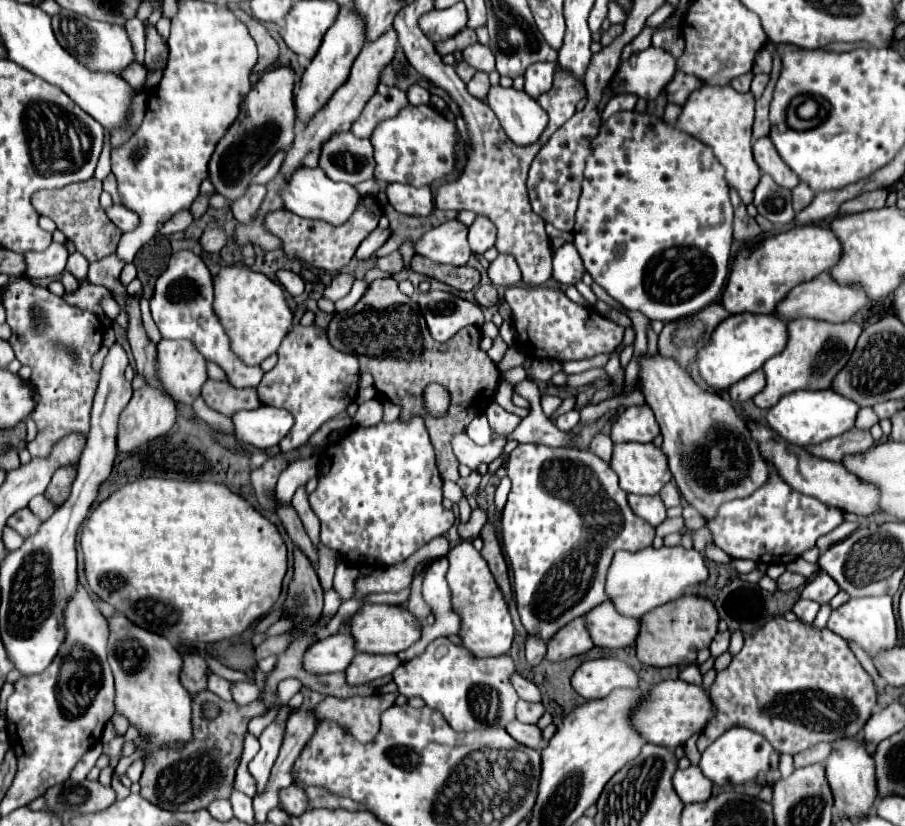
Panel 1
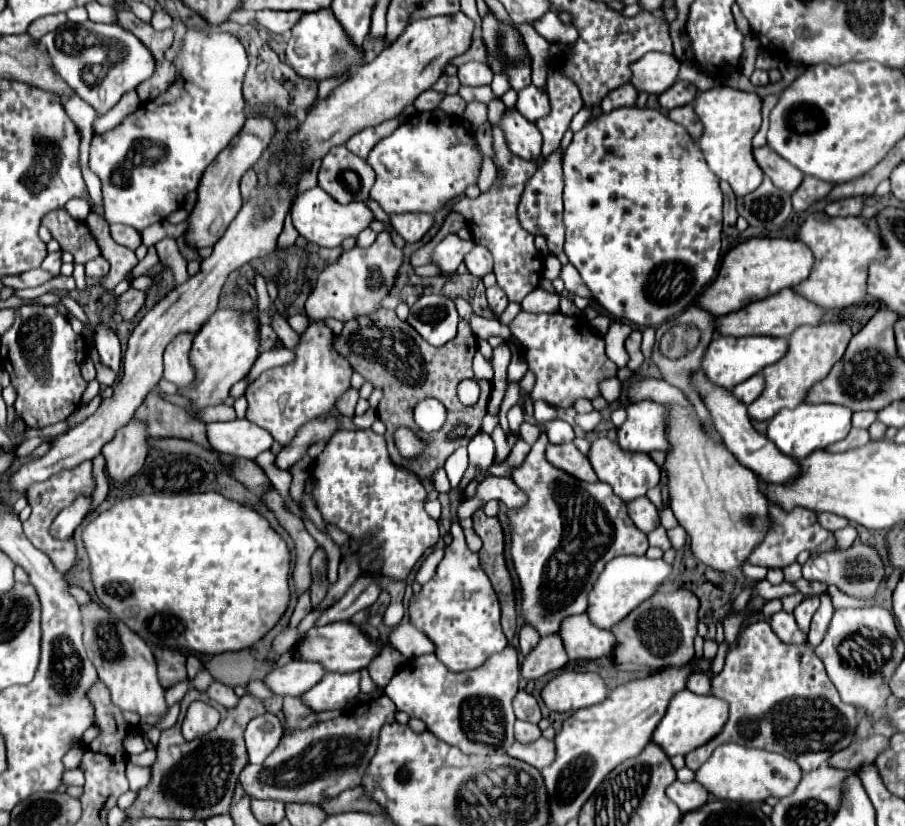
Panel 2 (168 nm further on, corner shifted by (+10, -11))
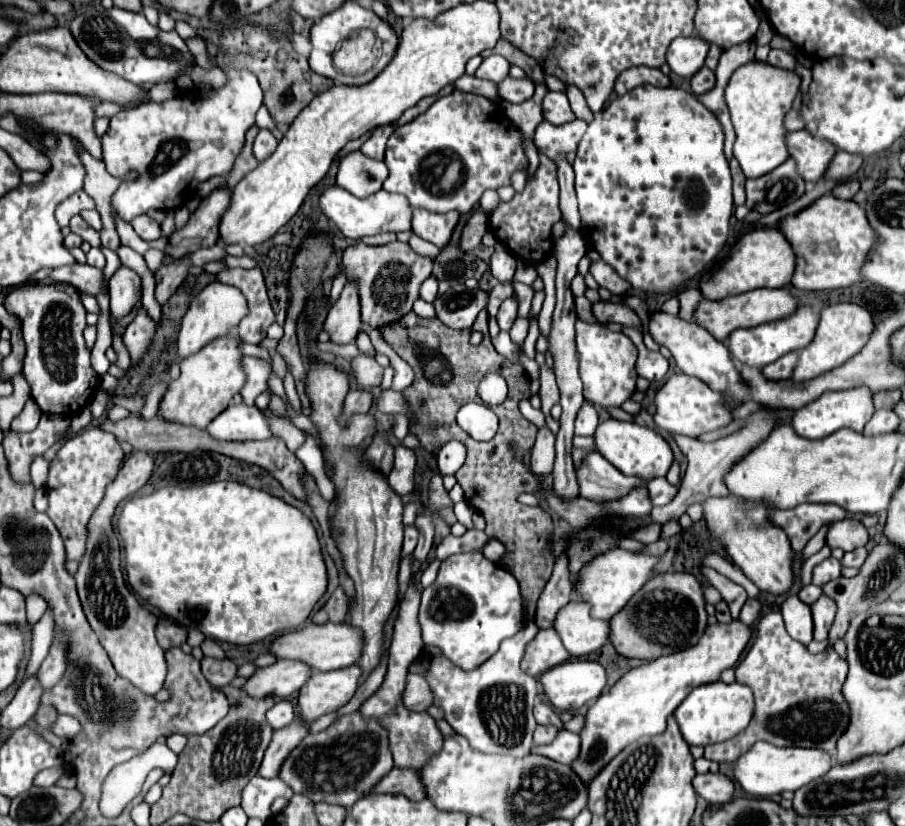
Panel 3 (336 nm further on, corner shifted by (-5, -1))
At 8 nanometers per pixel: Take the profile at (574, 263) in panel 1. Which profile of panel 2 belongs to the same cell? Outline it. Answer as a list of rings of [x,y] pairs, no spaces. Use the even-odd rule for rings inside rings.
[[[568,263],[562,267],[562,273],[560,273],[560,279],[564,281],[566,285],[566,291],[572,293],[572,295],[580,295],[580,297],[592,297],[592,293],[588,291],[588,287],[584,285],[584,281],[580,279],[580,273]]]

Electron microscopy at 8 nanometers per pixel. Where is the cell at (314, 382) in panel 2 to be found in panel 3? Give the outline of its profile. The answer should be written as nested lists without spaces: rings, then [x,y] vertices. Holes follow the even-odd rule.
[[[353,283],[345,285],[341,297],[329,309],[323,329],[329,333],[329,341],[337,345],[349,345],[357,339],[361,331],[361,315],[359,315],[359,297],[355,293]]]

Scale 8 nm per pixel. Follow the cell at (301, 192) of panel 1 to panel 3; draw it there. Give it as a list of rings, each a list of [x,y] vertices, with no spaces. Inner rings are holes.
[[[333,185],[329,189],[323,191],[323,195],[319,197],[319,209],[321,213],[347,237],[347,239],[361,239],[365,235],[377,235],[383,231],[409,231],[411,229],[411,205],[405,197],[387,193],[387,191],[377,191],[365,199],[353,197],[351,193],[347,193],[345,189]]]

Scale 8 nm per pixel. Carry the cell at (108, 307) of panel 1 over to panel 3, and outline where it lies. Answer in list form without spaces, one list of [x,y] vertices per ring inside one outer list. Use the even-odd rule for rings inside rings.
[[[141,307],[137,311],[137,317],[127,326],[123,334],[125,346],[129,351],[129,355],[131,355],[131,359],[133,359],[133,363],[137,363],[141,359],[141,355],[147,352],[153,338],[153,333],[155,333],[155,321]],[[141,311],[143,311],[143,315],[147,319],[139,317]]]

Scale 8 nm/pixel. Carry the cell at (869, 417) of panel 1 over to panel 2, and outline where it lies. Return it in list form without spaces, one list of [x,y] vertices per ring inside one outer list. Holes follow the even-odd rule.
[[[858,411],[858,413],[852,415],[852,425],[854,427],[868,429],[874,421],[876,421],[876,413],[874,411]]]

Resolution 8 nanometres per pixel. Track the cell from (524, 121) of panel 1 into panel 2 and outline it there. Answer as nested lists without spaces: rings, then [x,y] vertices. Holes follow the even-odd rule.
[[[514,111],[514,113],[502,115],[500,127],[506,133],[508,147],[512,149],[514,155],[520,155],[522,159],[534,161],[536,165],[540,165],[544,161],[540,155],[542,135],[534,123],[530,123],[518,111]]]

